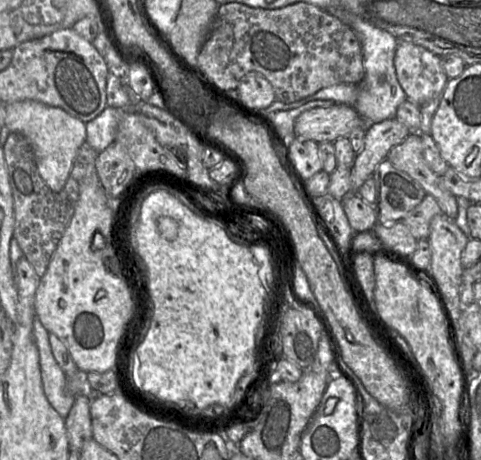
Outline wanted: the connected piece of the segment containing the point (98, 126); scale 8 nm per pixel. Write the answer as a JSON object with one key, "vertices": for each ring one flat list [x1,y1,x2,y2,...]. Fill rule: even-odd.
{"vertices":[[107,106,97,117,86,123,86,143,97,153,115,141,118,125,126,109]]}

